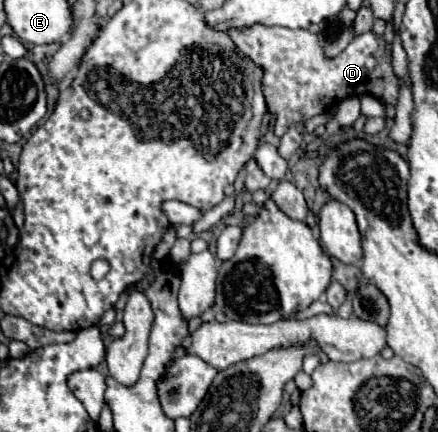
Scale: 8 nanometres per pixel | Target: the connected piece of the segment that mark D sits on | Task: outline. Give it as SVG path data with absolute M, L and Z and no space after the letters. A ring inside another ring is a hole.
M251 26L247 34L231 30L229 38L233 40L237 52L241 52L263 70L261 92L265 96L267 110L275 116L273 134L279 138L293 124L305 122L319 114L327 114L343 98L349 96L369 94L379 98L383 104L397 106L399 88L401 84L407 84L407 78L395 76L387 42L373 30L355 36L353 42L335 58L327 58L317 40L317 34L303 28L291 30L279 26Z

